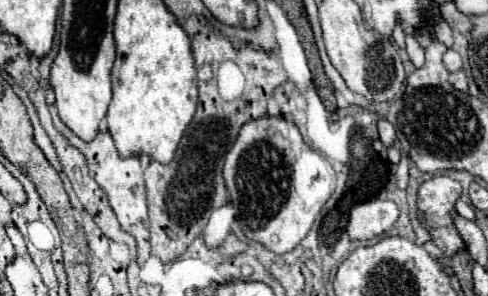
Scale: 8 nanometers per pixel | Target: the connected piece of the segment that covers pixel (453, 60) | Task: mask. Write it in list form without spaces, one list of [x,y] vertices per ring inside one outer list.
[[[448,48],[442,60],[444,60],[444,66],[446,66],[446,70],[448,70],[448,72],[456,72],[456,70],[462,70],[462,58],[460,58],[460,54],[458,54],[456,50]]]

